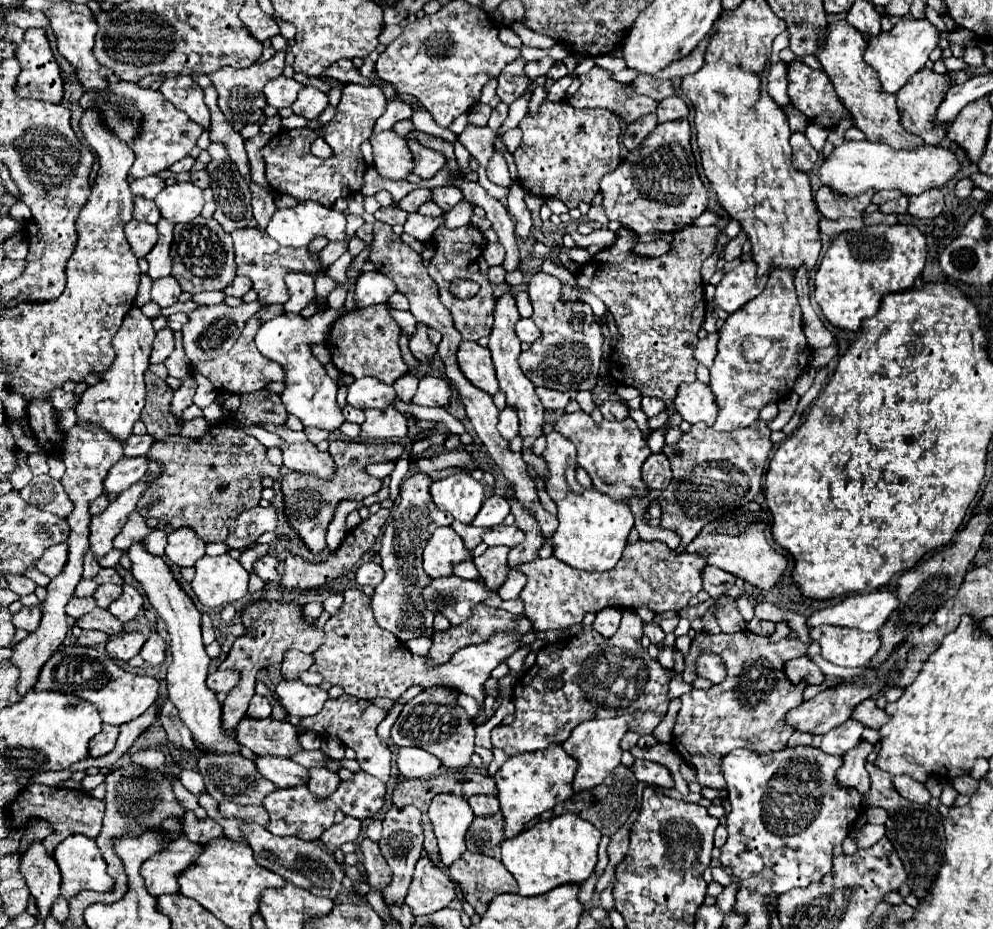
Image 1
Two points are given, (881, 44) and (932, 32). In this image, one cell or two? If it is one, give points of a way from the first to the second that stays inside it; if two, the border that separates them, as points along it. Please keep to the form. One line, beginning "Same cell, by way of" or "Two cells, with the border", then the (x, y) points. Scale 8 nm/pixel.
Same cell, by way of (901, 47)

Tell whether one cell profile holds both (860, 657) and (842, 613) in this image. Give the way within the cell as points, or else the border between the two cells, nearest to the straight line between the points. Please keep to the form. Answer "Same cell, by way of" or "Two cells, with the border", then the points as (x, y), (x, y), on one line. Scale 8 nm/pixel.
Two cells, with the border (810, 630), (812, 630), (814, 627), (819, 627), (820, 625), (835, 625), (838, 627), (859, 629), (861, 632), (876, 632)

